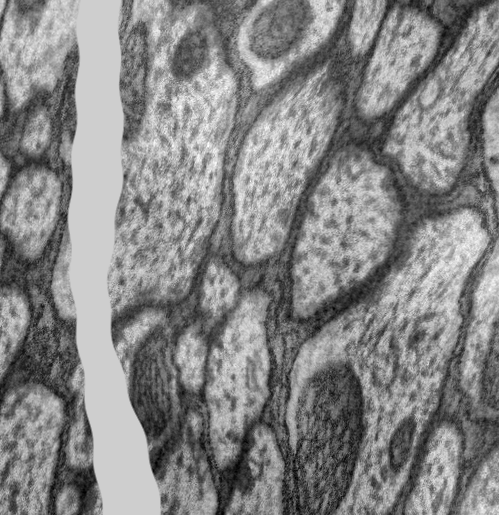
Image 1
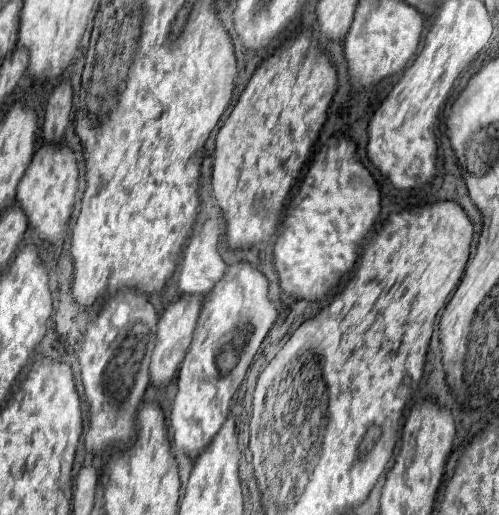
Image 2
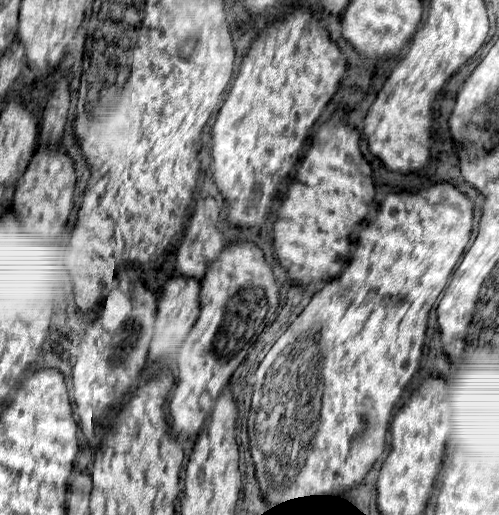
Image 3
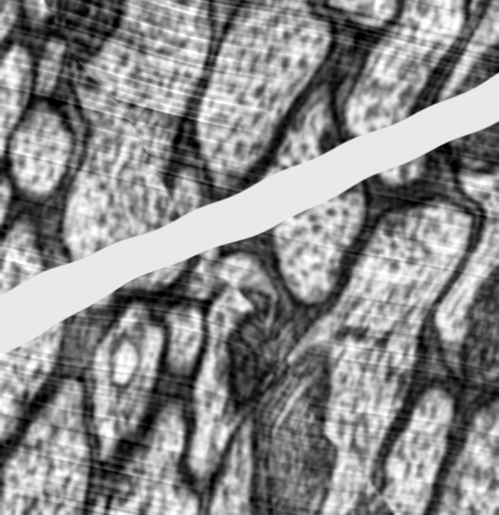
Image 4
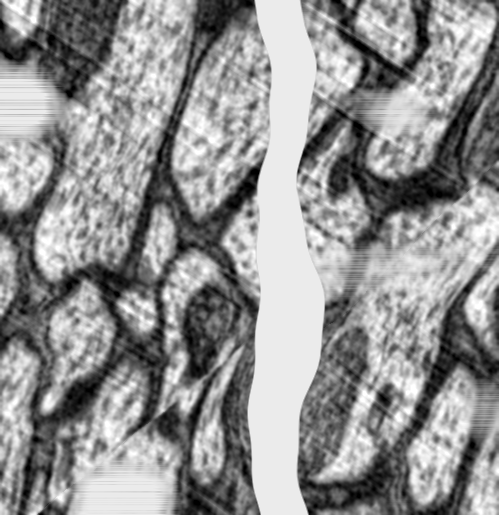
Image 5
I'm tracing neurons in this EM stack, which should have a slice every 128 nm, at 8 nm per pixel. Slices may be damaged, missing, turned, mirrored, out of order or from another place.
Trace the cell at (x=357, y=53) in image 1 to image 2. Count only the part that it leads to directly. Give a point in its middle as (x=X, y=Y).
(x=339, y=0)

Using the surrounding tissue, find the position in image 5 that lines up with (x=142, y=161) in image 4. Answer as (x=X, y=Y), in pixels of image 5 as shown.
(x=110, y=186)

